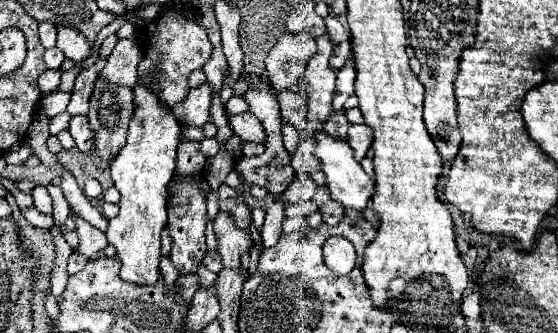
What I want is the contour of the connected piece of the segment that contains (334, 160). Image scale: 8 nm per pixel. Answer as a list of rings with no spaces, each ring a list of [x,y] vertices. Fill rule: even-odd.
[[[321,128],[317,132],[317,148],[315,148],[315,156],[321,160],[321,170],[327,176],[327,188],[331,190],[331,198],[341,202],[343,208],[353,208],[357,212],[363,212],[369,204],[369,200],[375,194],[375,182],[363,172],[361,164],[355,162],[353,158],[353,148],[349,148],[349,144],[345,140],[337,140],[337,138],[329,138],[325,134],[321,134]]]

